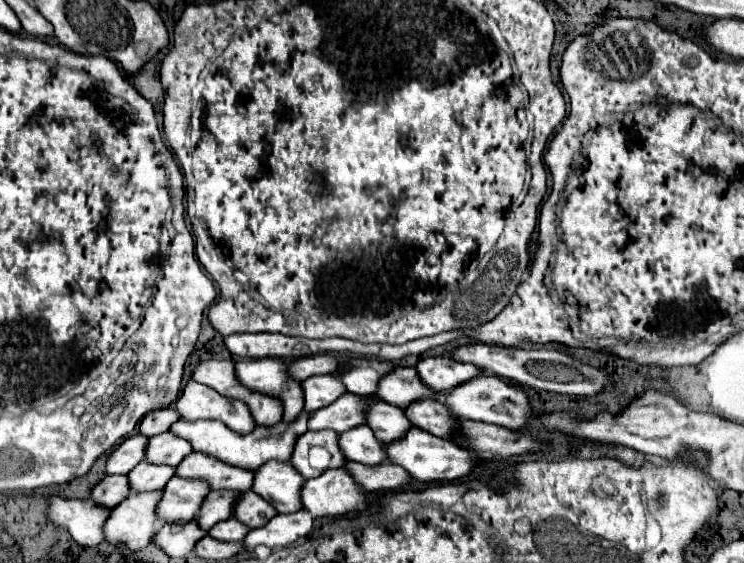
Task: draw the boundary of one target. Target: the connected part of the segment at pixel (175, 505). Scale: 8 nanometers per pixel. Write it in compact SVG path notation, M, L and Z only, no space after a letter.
M173 476L163 488L157 516L161 524L173 524L175 520L193 520L199 504L209 494L209 486L201 480L185 480Z

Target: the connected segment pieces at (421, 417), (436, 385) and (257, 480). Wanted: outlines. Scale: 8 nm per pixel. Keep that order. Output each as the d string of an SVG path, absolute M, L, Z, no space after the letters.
M415 400L415 404L403 408L403 412L411 424L425 432L433 432L433 436L447 438L455 430L455 418L439 400Z
M443 356L419 360L415 370L419 370L419 380L423 380L423 384L427 384L427 388L431 388L433 392L449 390L479 374L479 368L475 368L473 364L455 362L453 358Z
M271 460L255 470L251 490L263 500L271 502L279 514L291 514L301 510L299 490L303 482L303 476L299 476L299 472L295 472L289 462Z

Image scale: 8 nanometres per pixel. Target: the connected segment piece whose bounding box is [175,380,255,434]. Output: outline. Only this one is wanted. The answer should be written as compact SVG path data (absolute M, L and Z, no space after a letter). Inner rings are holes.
M195 380L185 384L181 396L175 402L175 410L183 420L221 420L227 424L227 428L235 428L239 434L251 432L255 428L251 412L243 402L229 400Z

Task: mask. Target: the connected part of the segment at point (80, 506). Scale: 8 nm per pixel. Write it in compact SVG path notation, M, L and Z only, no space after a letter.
M49 496L45 504L45 516L59 528L65 528L73 540L81 546L97 546L103 542L103 522L109 510L97 506L91 498L67 500L61 496Z

